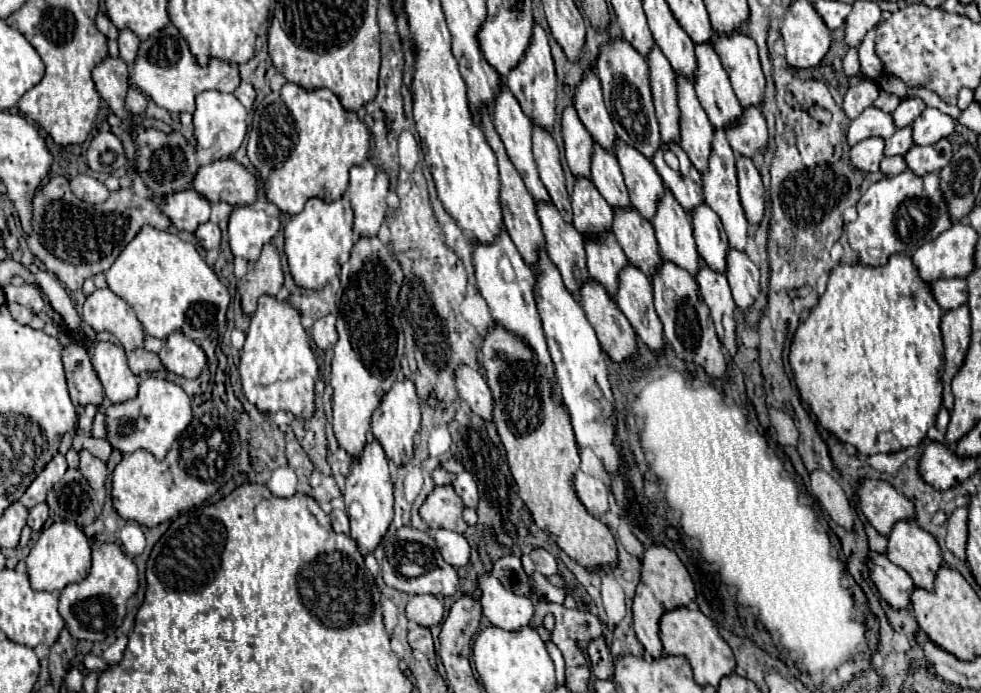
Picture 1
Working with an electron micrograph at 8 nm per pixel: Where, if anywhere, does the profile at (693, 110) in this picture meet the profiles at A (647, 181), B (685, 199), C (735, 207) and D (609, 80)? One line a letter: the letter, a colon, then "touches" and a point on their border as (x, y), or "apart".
A: apart
B: touches (689, 159)
C: touches (709, 153)
D: apart

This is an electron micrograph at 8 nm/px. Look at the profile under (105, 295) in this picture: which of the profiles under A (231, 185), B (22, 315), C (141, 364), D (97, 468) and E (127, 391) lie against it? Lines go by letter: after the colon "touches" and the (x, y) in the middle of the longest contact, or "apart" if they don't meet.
A: apart
B: apart
C: touches (135, 349)
D: apart
E: touches (123, 348)

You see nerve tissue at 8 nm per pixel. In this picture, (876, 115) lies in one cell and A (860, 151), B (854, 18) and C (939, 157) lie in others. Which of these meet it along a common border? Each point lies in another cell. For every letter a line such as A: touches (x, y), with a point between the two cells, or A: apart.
A: touches (868, 138)
B: apart
C: apart

